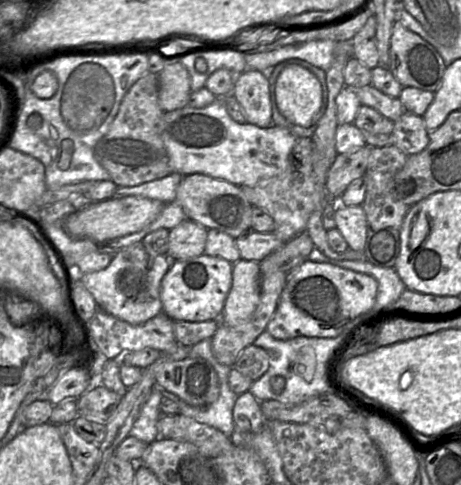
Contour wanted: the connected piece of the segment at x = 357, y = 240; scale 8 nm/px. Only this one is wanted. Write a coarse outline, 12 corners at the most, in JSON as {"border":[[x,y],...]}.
{"border":[[338,205],[336,228],[348,246],[365,249],[362,205]]}

